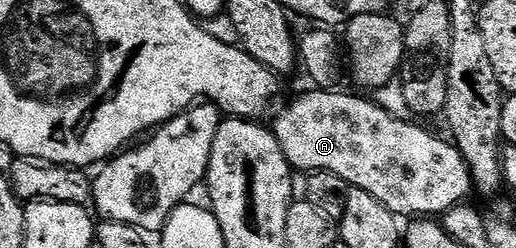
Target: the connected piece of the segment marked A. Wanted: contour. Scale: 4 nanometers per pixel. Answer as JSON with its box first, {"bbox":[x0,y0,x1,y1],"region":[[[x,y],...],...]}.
{"bbox":[272,90,472,218],"region":[[[310,90],[307,96],[302,96],[299,100],[294,100],[272,123],[272,131],[276,142],[280,142],[280,150],[284,150],[284,158],[290,163],[291,169],[302,171],[302,174],[313,174],[315,172],[331,172],[340,178],[344,178],[344,182],[350,188],[359,188],[368,194],[372,194],[372,198],[376,198],[376,202],[384,202],[384,206],[388,206],[388,210],[392,210],[394,215],[399,218],[438,218],[442,213],[447,212],[454,204],[461,204],[467,199],[466,196],[472,192],[472,181],[470,179],[470,167],[464,162],[464,158],[453,143],[441,140],[438,136],[433,136],[430,132],[425,132],[418,124],[409,124],[409,119],[394,116],[388,110],[384,110],[373,99],[365,100],[362,96],[349,96],[346,92],[338,92],[339,90]]]}

